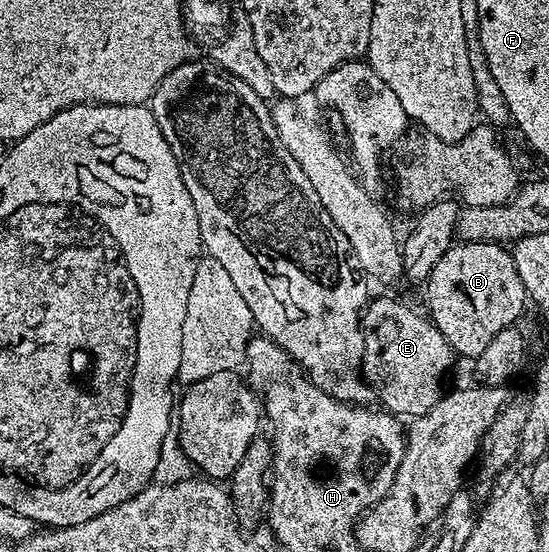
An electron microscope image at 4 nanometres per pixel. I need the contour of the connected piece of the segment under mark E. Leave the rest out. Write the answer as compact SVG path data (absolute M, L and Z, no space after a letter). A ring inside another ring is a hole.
M374 298L361 312L361 332L365 342L363 374L375 399L384 410L398 416L416 417L427 413L443 394L441 382L455 360L455 352L424 314L416 315L401 303Z

